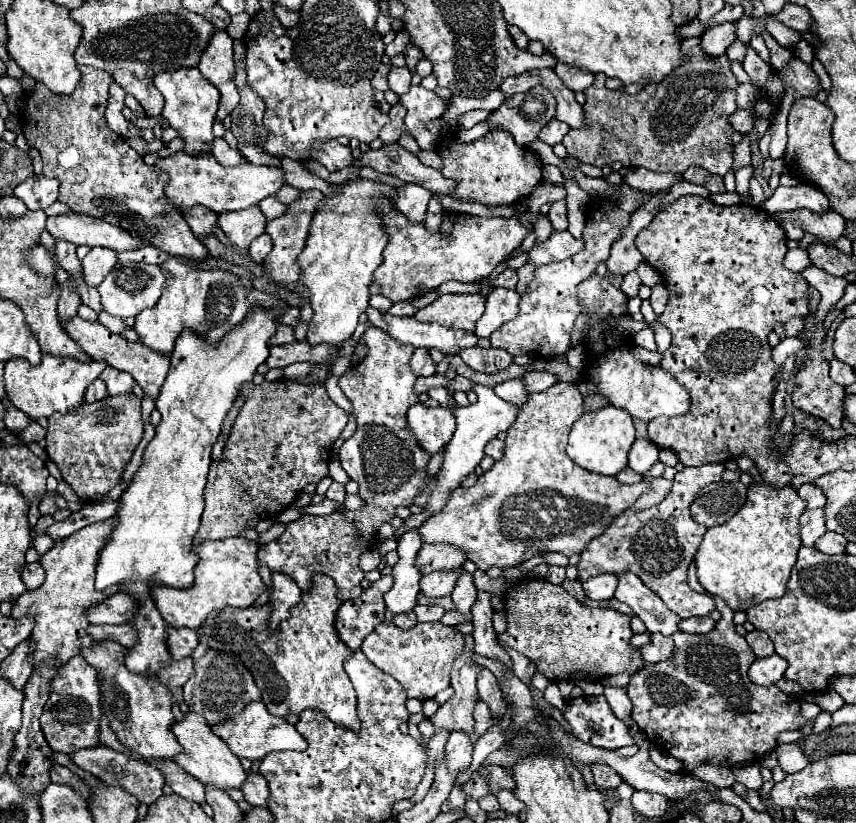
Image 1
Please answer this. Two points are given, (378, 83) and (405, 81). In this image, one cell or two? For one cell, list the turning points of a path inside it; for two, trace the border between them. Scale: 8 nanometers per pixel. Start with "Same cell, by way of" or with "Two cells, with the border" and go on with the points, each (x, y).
Two cells, with the border (385, 64), (390, 68), (388, 75), (388, 85), (390, 89)

